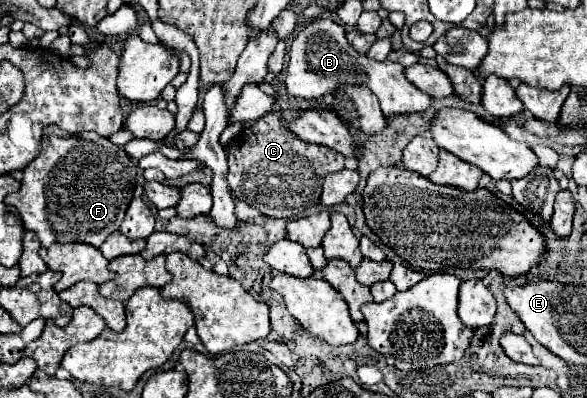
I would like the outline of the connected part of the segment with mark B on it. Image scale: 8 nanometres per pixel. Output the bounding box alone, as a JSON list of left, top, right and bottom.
[286,19,432,115]

